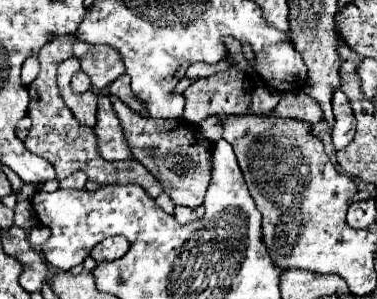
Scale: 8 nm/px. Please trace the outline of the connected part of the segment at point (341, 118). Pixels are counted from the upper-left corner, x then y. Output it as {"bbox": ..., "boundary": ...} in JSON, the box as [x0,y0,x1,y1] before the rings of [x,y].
{"bbox":[333,89,355,149],"boundary":[[[341,89],[333,91],[333,113],[335,113],[335,125],[333,125],[333,145],[335,149],[343,149],[353,141],[355,135],[355,117],[353,109]]]}

